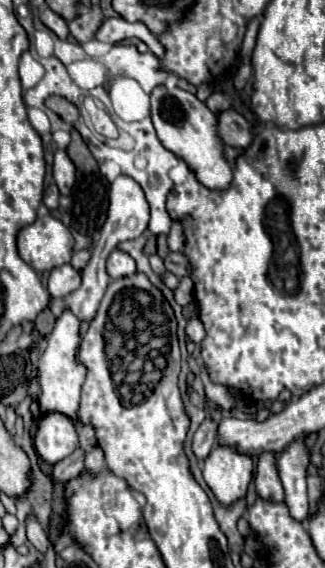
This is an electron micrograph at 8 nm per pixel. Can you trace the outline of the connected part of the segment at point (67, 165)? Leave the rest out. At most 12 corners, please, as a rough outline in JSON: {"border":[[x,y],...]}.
{"border":[[65,151],[55,153],[53,177],[61,195],[75,183],[75,165]]}

